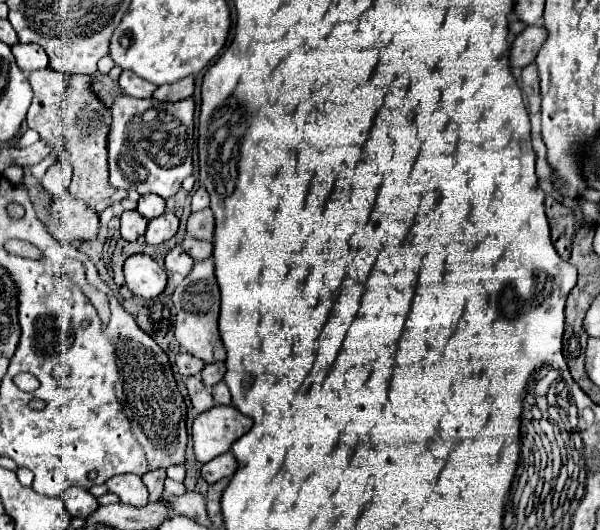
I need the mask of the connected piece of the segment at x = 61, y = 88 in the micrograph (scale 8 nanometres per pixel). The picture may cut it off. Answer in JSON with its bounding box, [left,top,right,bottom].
[26,67,127,213]

